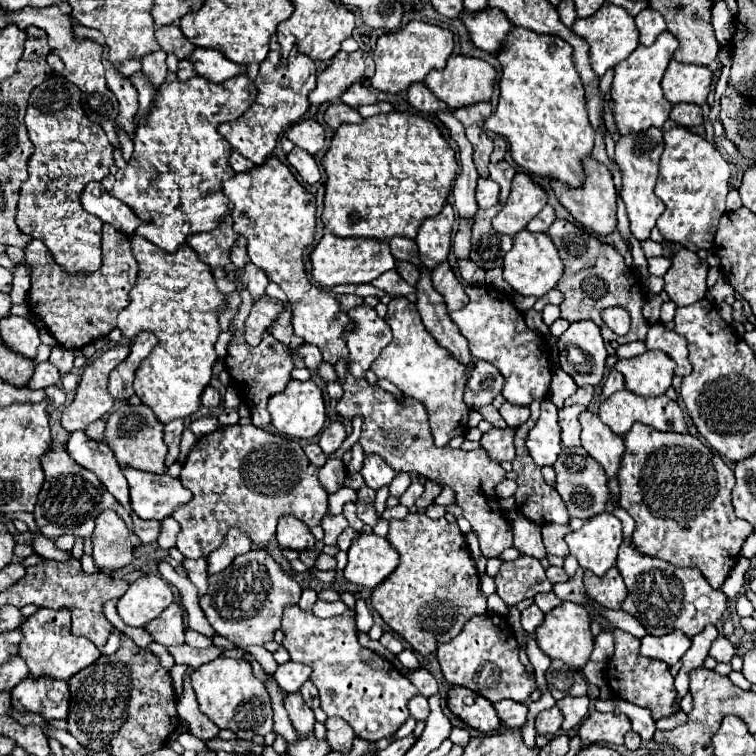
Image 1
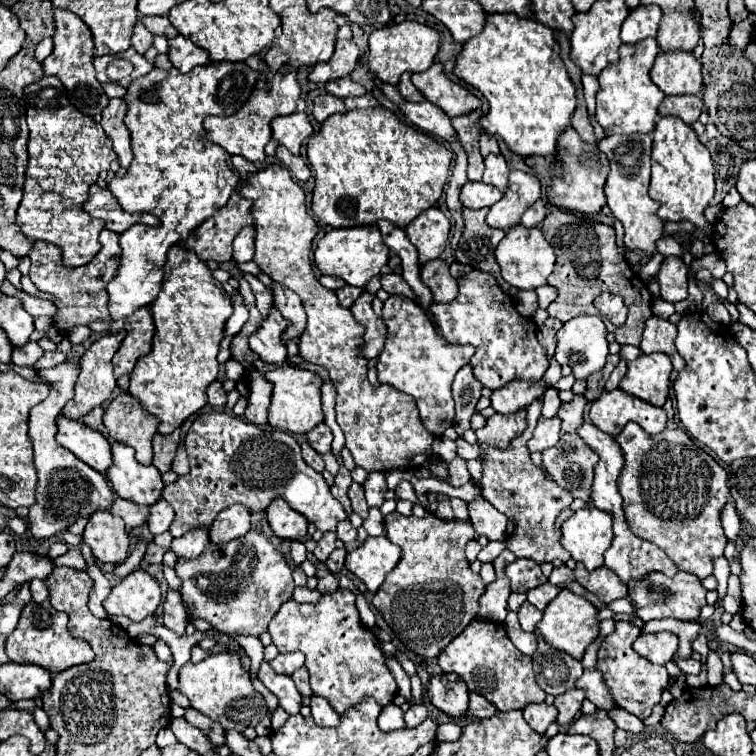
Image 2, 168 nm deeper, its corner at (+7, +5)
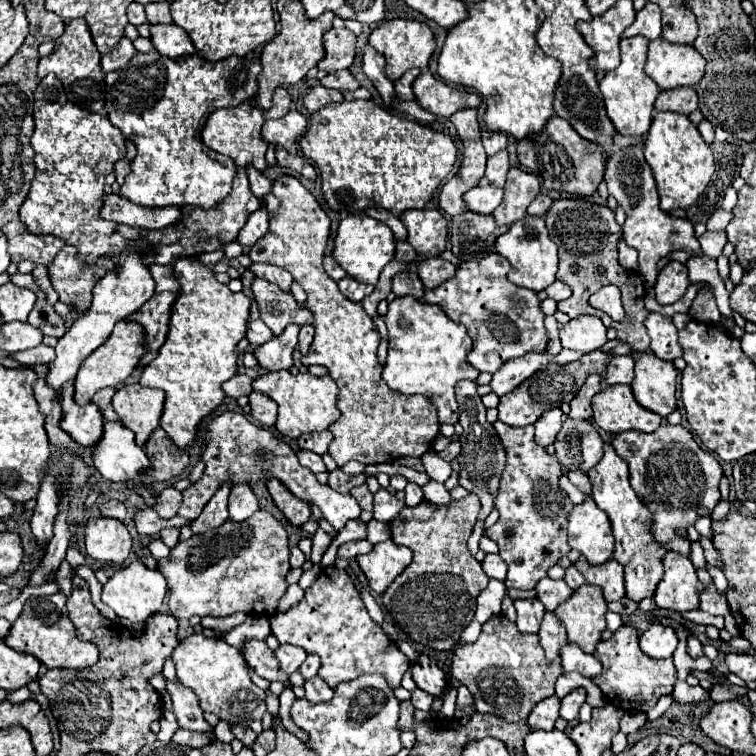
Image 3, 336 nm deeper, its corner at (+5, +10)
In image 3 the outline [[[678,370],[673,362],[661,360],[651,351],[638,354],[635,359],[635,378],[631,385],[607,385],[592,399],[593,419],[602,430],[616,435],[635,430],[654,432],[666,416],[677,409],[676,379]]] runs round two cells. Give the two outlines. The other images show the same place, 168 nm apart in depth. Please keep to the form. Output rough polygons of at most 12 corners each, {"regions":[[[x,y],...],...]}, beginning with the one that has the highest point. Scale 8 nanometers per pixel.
{"regions":[[[635,359],[636,402],[666,421],[677,409],[673,362]],[[607,385],[593,419],[616,435],[654,432],[662,418],[636,402],[631,385]]]}

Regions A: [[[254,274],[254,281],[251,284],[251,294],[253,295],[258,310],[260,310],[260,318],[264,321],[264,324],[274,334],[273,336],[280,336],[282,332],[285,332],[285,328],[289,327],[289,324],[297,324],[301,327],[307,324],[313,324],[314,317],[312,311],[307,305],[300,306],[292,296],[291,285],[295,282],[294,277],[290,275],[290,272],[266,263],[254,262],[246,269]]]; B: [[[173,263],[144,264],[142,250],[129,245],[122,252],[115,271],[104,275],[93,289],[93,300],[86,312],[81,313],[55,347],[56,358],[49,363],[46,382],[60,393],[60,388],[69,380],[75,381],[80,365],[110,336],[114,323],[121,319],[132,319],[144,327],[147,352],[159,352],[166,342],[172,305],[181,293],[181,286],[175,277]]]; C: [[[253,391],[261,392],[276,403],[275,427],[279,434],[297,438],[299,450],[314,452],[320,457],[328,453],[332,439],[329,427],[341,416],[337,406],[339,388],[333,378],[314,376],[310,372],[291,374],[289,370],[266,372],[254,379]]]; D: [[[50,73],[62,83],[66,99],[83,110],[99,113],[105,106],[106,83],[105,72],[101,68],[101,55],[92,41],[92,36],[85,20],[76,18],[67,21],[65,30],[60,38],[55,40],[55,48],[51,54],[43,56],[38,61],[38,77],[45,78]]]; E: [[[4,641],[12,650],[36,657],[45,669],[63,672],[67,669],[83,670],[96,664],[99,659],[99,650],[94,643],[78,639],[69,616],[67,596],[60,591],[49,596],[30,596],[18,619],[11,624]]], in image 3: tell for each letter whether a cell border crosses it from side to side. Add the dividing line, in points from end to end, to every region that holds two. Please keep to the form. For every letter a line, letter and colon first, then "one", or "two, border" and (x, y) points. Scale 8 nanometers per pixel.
A: two, border (255, 277), (268, 279), (289, 291)
B: two, border (148, 266), (148, 271), (154, 282), (152, 295), (128, 317)
C: two, border (328, 429), (308, 431), (297, 438)
D: one
E: one

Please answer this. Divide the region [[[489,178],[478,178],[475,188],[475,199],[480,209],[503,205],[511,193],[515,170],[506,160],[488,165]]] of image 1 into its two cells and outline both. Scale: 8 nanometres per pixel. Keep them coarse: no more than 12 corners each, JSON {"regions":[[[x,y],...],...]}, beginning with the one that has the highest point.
{"regions":[[[506,160],[488,165],[489,178],[500,186],[500,205],[511,193],[515,170]],[[478,178],[475,199],[480,209],[500,204],[500,186]]]}

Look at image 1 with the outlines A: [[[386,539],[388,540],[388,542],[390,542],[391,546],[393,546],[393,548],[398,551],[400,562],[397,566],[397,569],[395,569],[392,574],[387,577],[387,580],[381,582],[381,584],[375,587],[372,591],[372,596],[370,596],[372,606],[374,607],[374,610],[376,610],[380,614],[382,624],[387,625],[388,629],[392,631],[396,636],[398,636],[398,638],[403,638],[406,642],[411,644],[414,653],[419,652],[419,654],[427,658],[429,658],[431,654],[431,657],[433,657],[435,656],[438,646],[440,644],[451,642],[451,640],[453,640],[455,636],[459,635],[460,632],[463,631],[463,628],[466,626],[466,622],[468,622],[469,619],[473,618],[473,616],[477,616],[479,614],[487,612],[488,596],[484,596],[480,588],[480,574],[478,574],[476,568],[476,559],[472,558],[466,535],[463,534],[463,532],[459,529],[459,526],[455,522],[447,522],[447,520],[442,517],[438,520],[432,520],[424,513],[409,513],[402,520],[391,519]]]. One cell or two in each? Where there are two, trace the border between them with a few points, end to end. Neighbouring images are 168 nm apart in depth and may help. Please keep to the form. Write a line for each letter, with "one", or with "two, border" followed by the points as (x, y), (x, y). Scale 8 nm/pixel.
A: one

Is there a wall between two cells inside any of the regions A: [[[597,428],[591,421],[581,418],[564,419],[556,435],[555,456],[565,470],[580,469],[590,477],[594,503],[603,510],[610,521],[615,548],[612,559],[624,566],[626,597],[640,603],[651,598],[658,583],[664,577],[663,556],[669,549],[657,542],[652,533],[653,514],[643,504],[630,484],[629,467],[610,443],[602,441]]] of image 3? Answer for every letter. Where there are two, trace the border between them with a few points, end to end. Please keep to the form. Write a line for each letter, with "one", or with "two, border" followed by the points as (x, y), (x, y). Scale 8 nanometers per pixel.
A: two, border (605, 444), (602, 447), (602, 456), (587, 473)

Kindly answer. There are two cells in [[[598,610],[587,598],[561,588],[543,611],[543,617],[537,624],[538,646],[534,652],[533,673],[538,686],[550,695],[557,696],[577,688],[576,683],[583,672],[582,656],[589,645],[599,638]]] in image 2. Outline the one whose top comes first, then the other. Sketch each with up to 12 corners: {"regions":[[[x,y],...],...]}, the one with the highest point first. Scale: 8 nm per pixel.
{"regions":[[[561,588],[535,634],[582,660],[599,638],[598,610]],[[539,636],[538,686],[554,696],[577,688],[581,660]]]}

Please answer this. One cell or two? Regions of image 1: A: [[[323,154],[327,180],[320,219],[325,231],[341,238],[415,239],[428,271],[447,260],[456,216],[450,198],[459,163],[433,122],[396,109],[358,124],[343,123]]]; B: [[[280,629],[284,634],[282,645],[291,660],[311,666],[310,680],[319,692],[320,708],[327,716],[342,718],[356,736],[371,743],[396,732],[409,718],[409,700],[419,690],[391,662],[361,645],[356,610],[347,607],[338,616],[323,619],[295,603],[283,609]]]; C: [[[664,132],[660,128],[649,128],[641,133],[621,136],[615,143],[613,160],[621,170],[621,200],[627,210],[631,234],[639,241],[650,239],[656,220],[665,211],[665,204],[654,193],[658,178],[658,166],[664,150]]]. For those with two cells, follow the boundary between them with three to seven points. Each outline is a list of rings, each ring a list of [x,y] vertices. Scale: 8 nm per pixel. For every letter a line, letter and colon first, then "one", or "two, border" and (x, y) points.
A: two, border (450, 201), (420, 225), (414, 236), (415, 238)
B: one
C: one

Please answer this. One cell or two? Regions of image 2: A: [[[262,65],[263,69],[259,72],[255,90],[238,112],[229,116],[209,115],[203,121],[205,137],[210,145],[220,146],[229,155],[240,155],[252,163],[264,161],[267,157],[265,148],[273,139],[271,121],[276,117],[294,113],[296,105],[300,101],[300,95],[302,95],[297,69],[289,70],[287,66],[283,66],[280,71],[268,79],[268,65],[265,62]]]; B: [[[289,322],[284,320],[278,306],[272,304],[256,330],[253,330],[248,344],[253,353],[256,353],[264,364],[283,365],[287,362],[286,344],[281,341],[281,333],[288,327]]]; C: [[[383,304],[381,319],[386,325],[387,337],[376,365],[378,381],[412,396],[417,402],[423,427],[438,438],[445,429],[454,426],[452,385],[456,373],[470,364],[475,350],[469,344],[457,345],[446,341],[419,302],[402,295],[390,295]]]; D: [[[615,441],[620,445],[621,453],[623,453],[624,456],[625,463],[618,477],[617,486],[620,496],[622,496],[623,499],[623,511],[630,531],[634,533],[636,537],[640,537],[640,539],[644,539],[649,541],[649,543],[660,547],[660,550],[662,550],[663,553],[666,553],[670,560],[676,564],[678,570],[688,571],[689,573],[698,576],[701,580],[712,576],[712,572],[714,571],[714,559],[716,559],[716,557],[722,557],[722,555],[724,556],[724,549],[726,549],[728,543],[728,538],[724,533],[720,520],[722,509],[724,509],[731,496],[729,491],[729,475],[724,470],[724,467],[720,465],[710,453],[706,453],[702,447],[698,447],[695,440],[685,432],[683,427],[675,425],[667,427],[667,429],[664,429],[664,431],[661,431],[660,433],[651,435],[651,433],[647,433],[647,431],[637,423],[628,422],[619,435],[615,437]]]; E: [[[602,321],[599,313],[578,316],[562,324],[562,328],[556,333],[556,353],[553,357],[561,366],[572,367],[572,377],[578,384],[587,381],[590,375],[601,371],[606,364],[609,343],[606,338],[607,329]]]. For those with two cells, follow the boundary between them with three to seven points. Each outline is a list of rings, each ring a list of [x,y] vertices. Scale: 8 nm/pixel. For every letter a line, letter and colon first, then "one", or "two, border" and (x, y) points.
A: one
B: one
C: one
D: one
E: one

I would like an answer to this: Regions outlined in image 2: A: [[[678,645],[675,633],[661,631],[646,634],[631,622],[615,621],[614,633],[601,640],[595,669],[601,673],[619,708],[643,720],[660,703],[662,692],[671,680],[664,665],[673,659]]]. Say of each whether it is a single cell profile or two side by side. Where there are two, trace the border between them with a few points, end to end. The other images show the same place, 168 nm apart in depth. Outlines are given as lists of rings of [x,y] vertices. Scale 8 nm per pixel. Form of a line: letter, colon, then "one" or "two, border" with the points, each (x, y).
A: two, border (641, 632), (633, 641), (632, 647), (651, 662), (663, 666)

